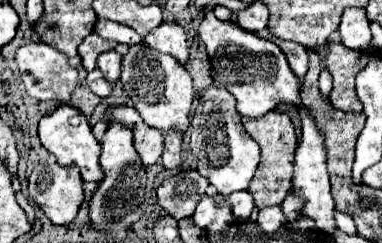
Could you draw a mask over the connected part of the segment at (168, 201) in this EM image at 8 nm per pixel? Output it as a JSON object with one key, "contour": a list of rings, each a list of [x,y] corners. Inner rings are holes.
{"contour":[[[178,170],[172,172],[156,190],[158,204],[176,220],[192,216],[198,200],[206,196],[208,180],[196,170]]]}

